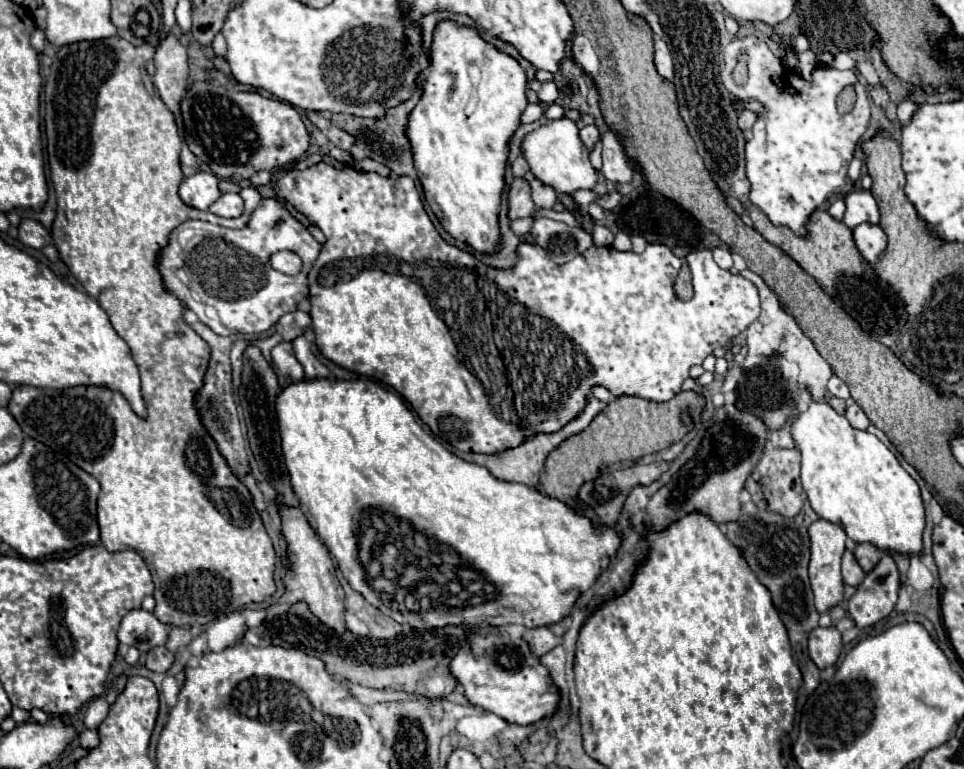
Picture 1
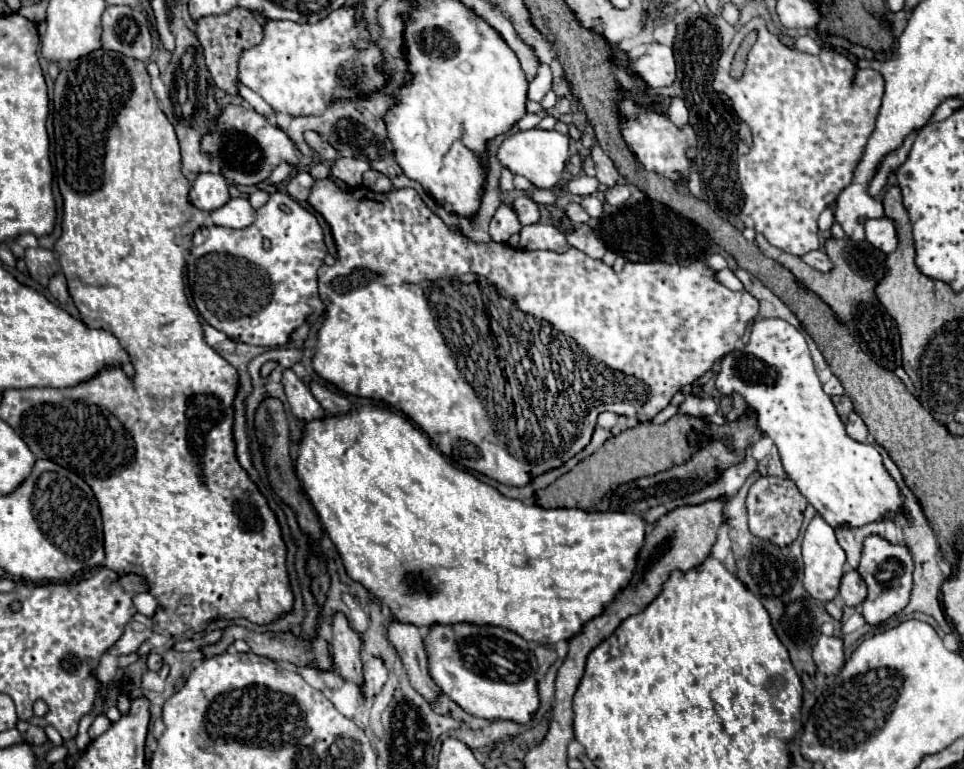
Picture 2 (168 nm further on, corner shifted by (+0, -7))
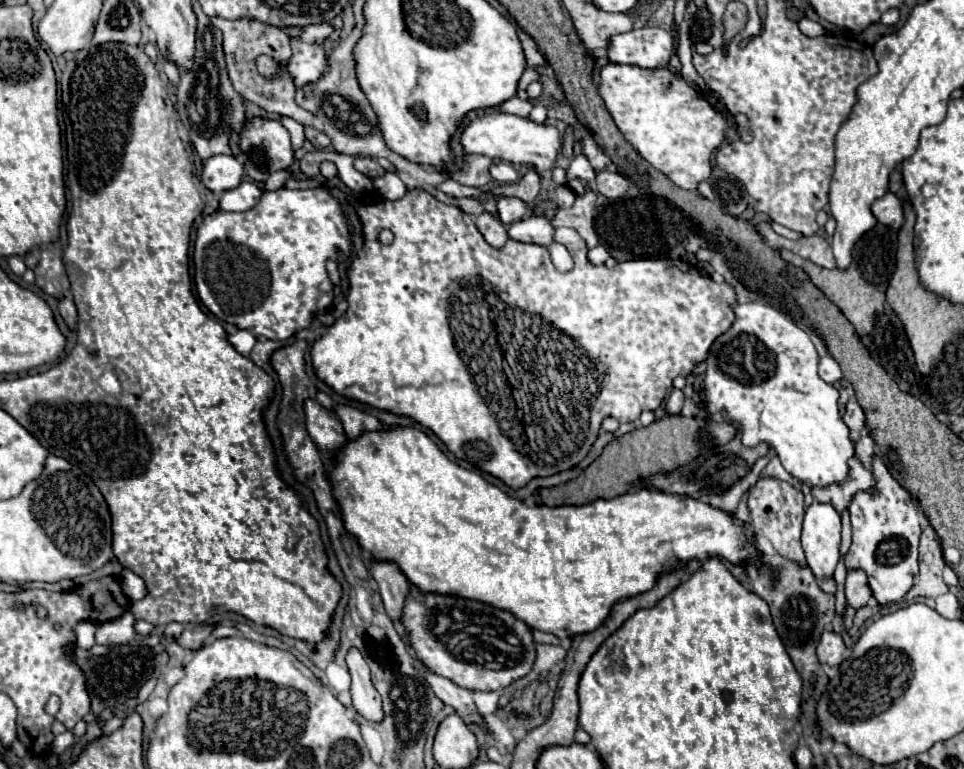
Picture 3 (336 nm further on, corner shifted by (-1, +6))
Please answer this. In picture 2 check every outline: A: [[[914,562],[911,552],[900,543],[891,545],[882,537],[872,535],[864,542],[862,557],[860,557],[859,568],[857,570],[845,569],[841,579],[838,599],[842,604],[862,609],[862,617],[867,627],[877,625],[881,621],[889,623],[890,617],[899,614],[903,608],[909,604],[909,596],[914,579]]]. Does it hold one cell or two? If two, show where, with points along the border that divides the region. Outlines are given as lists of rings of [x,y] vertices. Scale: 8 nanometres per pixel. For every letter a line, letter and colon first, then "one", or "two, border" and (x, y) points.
A: two, border (857, 570), (862, 576), (867, 591), (860, 606)

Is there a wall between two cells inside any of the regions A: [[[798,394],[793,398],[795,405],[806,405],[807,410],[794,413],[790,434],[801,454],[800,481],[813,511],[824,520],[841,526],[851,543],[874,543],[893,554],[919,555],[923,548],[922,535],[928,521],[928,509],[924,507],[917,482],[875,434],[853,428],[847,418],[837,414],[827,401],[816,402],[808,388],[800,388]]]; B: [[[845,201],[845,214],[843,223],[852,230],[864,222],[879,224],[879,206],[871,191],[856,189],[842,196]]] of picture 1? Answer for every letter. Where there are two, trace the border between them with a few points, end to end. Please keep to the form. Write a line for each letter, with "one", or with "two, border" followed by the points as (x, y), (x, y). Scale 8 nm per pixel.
A: one
B: one

